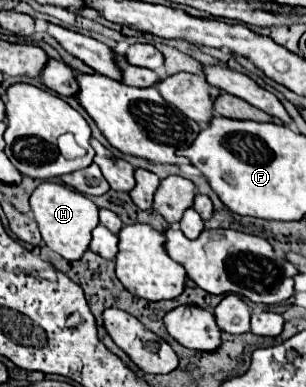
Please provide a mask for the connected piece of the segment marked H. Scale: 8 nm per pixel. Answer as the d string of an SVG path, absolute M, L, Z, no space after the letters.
M45 181L31 195L31 211L35 215L35 221L39 223L41 237L49 249L59 253L67 261L77 261L83 257L91 241L91 231L95 225L99 225L99 209L89 197L65 185Z

